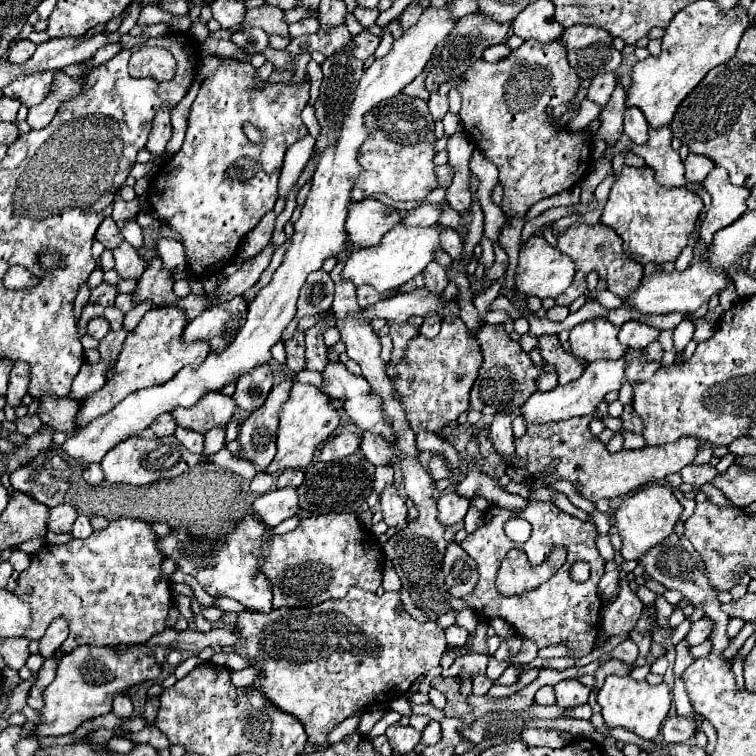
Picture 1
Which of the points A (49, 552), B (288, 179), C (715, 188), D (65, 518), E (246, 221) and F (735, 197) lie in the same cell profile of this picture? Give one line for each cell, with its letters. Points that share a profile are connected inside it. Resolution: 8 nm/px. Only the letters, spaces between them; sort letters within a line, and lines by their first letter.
A
B
C F
D
E

